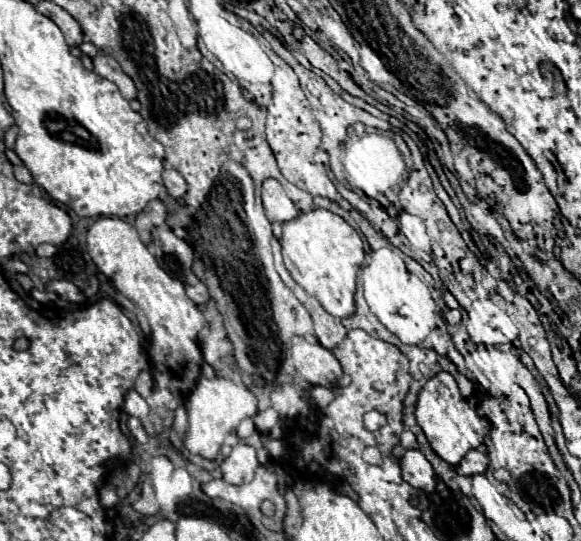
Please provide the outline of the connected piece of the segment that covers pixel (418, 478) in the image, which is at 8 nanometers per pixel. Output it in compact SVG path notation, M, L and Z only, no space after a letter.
M416 448L406 450L406 454L400 460L400 468L402 468L402 478L410 486L424 490L424 492L432 492L436 488L434 470L420 450L416 450Z

